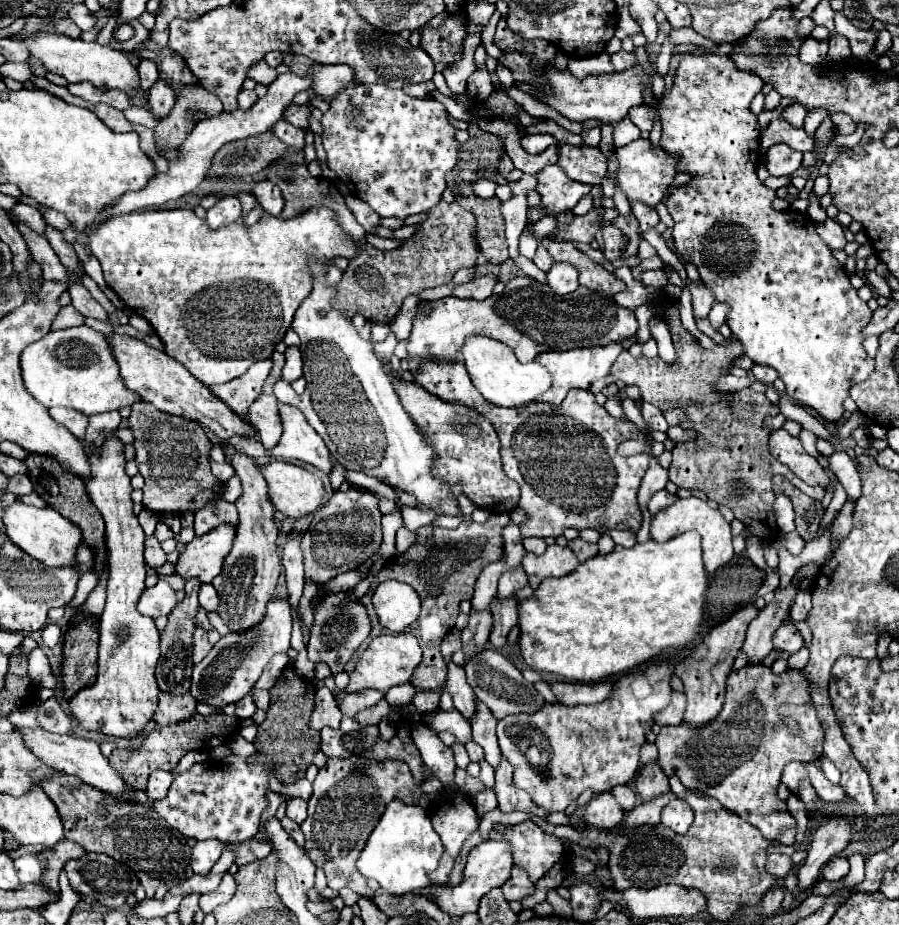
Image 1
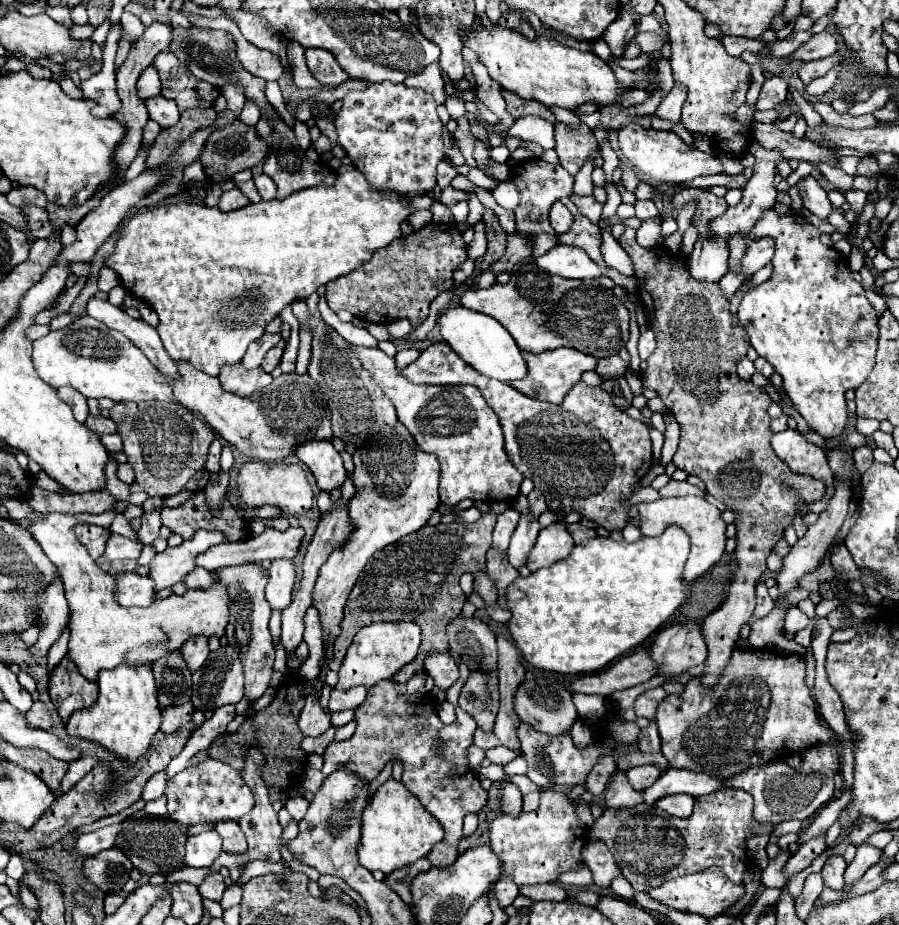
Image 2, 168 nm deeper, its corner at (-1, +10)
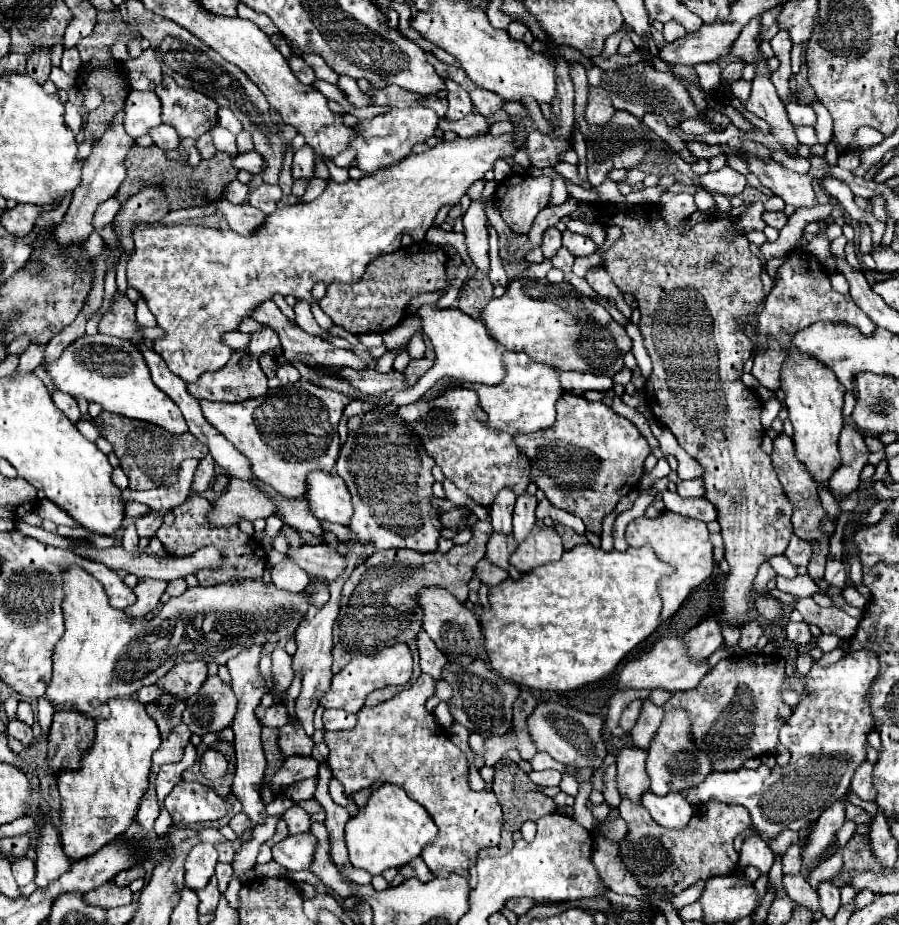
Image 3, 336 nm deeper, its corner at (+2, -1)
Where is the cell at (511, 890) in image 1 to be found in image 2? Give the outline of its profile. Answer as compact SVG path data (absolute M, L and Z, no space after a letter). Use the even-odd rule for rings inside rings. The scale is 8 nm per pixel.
M500 880L496 886L494 886L494 892L496 892L496 900L500 904L500 908L506 908L514 902L514 898L518 896L518 886L512 884L512 880Z

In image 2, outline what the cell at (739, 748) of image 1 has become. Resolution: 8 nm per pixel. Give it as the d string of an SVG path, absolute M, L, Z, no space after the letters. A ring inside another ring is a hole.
M736 648L714 688L704 688L702 678L694 676L686 682L680 694L670 694L660 702L656 710L656 724L662 738L662 754L672 768L688 768L694 772L708 772L716 778L728 778L754 764L766 764L782 758L784 754L816 746L816 742L838 744L840 736L816 720L816 702L804 678L806 662L798 654L782 656L772 648Z

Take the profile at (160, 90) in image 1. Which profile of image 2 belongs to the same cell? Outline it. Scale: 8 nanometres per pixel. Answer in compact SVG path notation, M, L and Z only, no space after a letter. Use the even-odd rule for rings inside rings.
M156 96L156 100L146 100L146 108L148 108L150 120L158 122L162 128L174 126L178 122L178 118L180 118L176 102L164 100L162 96Z

